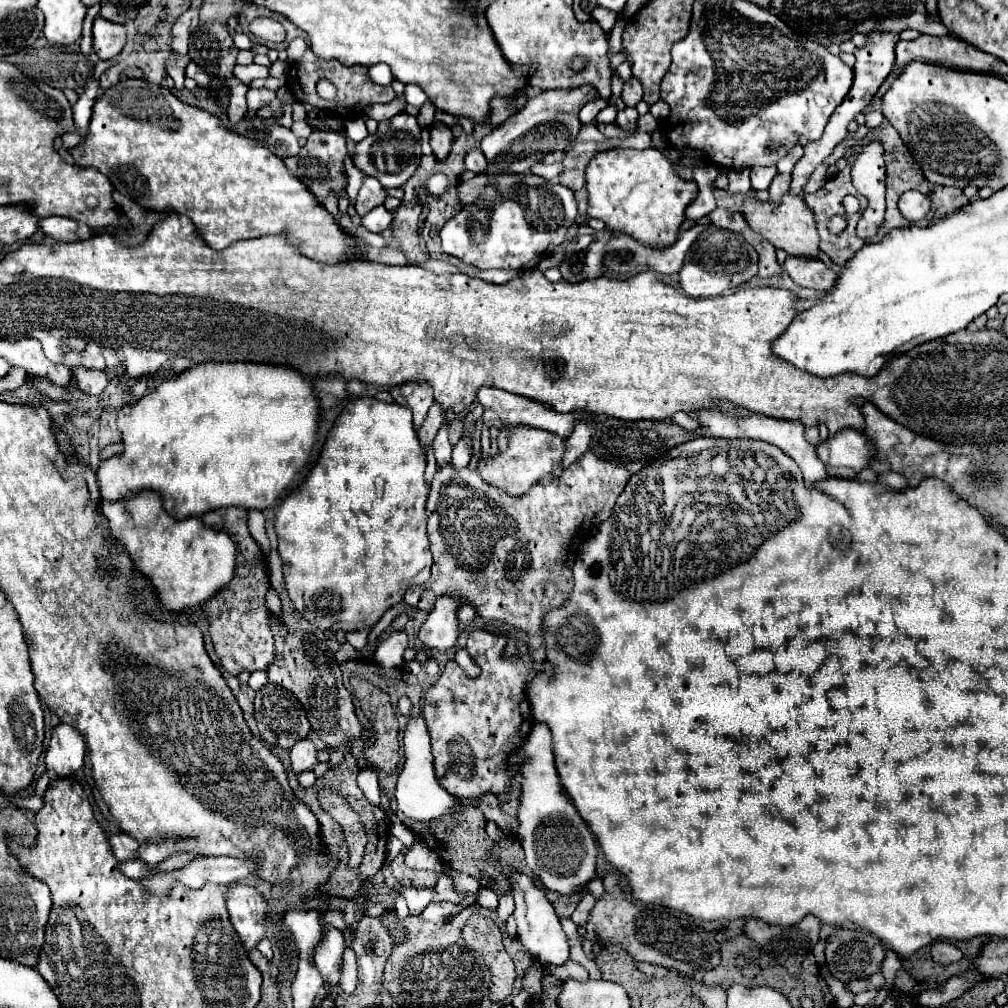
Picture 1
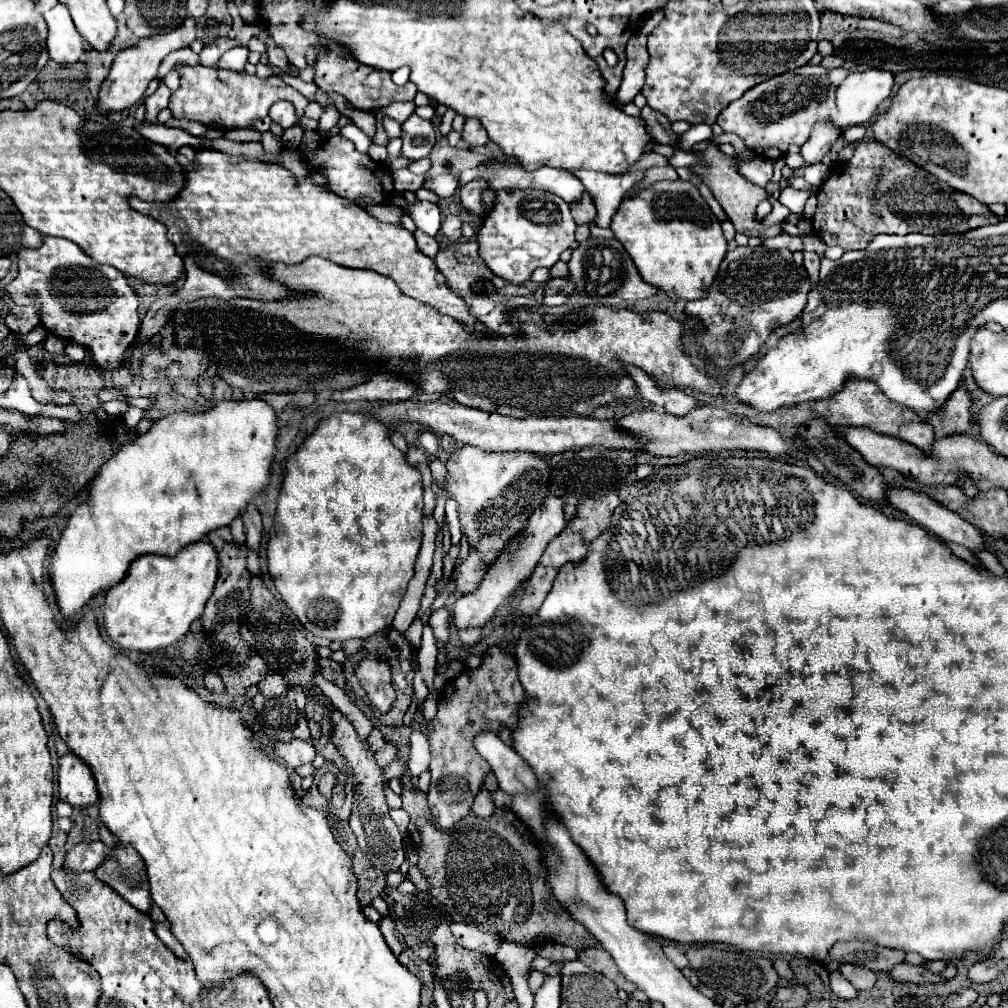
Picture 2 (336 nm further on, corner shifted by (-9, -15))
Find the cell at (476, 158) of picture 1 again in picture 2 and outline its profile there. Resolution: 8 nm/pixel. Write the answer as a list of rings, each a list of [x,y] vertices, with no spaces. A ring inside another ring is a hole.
[[[500,190],[496,194],[498,200],[478,232],[480,256],[496,276],[512,284],[524,284],[536,268],[552,268],[560,254],[570,248],[574,242],[576,222],[570,206],[558,196],[550,194],[548,200],[538,200],[536,190]],[[532,202],[540,202],[542,208],[532,210]]]

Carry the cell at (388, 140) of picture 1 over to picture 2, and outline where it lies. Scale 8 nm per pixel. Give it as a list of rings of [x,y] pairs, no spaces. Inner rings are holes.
[[[412,114],[404,124],[402,124],[402,156],[408,160],[420,160],[426,158],[436,142],[436,130],[430,120],[424,120],[416,114]]]

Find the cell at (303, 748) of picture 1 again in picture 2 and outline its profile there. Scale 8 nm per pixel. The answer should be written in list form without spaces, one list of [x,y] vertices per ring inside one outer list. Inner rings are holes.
[[[290,740],[290,742],[276,742],[274,754],[280,756],[290,768],[296,768],[300,764],[308,764],[314,760],[316,750],[310,742],[304,740]]]

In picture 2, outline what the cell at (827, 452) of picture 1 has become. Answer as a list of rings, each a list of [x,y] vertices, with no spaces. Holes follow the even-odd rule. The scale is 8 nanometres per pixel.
[[[894,486],[894,488],[888,492],[888,498],[890,498],[890,504],[892,504],[894,508],[898,508],[898,510],[904,512],[904,514],[908,514],[916,524],[928,528],[928,532],[934,534],[934,536],[938,536],[940,540],[962,544],[962,546],[966,546],[968,550],[974,550],[974,552],[986,550],[986,546],[984,546],[984,532],[982,532],[982,530],[978,530],[976,526],[968,524],[966,520],[962,520],[960,516],[956,516],[956,512],[950,512],[948,508],[944,508],[944,506],[940,506],[938,502],[930,500],[928,496],[916,494],[916,492],[910,492],[910,490],[906,490],[906,488],[896,488],[896,486]]]

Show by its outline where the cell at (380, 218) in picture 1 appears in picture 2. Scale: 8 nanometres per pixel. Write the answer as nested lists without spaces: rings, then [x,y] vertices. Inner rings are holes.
[[[416,230],[416,232],[414,232],[414,238],[416,238],[416,242],[418,242],[420,252],[424,252],[424,254],[426,254],[426,256],[430,256],[430,258],[434,258],[434,256],[438,254],[440,244],[436,242],[436,238],[432,238],[432,236],[424,234],[422,230]]]

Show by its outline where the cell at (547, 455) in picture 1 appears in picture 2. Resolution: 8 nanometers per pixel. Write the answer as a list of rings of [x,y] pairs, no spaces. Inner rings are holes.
[[[462,446],[446,460],[446,470],[448,474],[442,482],[434,480],[434,492],[442,500],[452,496],[458,502],[462,534],[470,548],[482,554],[482,562],[490,566],[506,544],[526,528],[530,514],[548,496],[548,460],[530,452],[484,452],[474,446]]]

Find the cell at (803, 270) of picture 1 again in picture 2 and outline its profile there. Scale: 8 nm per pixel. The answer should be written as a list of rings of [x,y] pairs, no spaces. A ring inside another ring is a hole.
[[[804,252],[804,268],[812,282],[818,282],[818,270],[820,270],[820,254],[816,252]]]

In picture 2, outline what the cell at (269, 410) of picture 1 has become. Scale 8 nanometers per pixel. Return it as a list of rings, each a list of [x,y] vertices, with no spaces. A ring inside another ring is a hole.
[[[258,398],[252,400],[244,400],[244,402],[232,402],[232,400],[222,400],[216,406],[212,406],[210,410],[206,410],[204,414],[170,414],[160,418],[146,434],[138,436],[136,440],[120,446],[96,472],[96,476],[90,482],[90,494],[88,500],[84,504],[80,504],[74,514],[68,518],[66,528],[62,530],[60,540],[54,546],[52,558],[50,558],[50,580],[54,586],[54,594],[56,594],[56,602],[60,606],[60,612],[64,616],[64,620],[70,620],[78,610],[84,608],[84,604],[88,600],[92,600],[98,592],[102,590],[110,590],[114,584],[122,582],[122,576],[128,572],[128,564],[134,562],[138,556],[144,554],[160,554],[160,556],[176,556],[180,548],[184,548],[186,544],[204,540],[204,536],[216,528],[228,526],[240,512],[240,508],[244,508],[246,504],[250,504],[258,494],[262,494],[262,488],[268,484],[270,478],[270,466],[272,466],[272,458],[274,458],[274,444],[276,444],[276,436],[278,436],[278,426],[276,426],[276,412]],[[188,496],[194,498],[194,504],[188,504]]]

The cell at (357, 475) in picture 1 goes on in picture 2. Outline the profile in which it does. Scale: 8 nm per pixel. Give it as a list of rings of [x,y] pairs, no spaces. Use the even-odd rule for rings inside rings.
[[[340,412],[324,418],[318,424],[318,428],[304,440],[304,444],[286,462],[286,476],[278,498],[274,530],[270,532],[270,540],[268,540],[268,574],[276,590],[280,592],[282,600],[292,608],[292,612],[302,622],[302,626],[314,636],[338,640],[338,642],[350,638],[364,640],[380,632],[382,628],[392,626],[392,618],[406,592],[408,580],[414,576],[414,562],[420,550],[420,542],[422,542],[422,478],[420,472],[406,462],[406,456],[398,448],[394,448],[394,444],[390,442],[388,428],[382,422],[358,412],[356,414]]]

